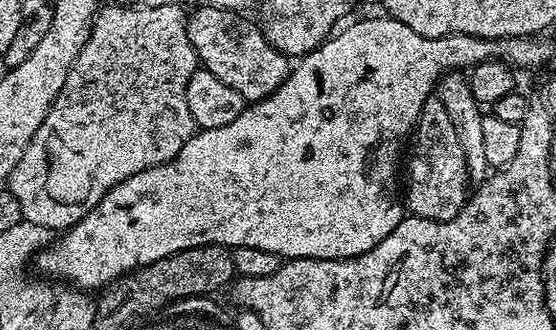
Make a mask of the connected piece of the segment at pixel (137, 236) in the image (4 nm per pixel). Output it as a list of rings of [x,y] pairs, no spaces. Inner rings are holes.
[[[381,16],[366,17],[363,21],[352,22],[347,29],[339,28],[322,44],[317,45],[315,49],[311,49],[305,57],[301,58],[291,68],[290,74],[268,96],[247,104],[243,113],[237,115],[232,123],[219,129],[199,128],[190,136],[188,143],[184,143],[184,147],[180,147],[180,151],[171,161],[140,171],[136,175],[124,179],[116,187],[112,187],[106,192],[104,199],[100,199],[100,203],[96,203],[96,207],[92,207],[92,211],[88,211],[88,215],[81,217],[75,225],[70,226],[59,236],[62,237],[59,241],[57,238],[37,254],[36,265],[38,261],[38,269],[42,272],[39,274],[50,279],[57,279],[62,283],[69,283],[76,290],[96,289],[95,291],[102,291],[119,277],[134,269],[155,263],[156,260],[164,259],[174,252],[201,245],[225,245],[234,249],[260,247],[260,251],[272,251],[277,257],[283,259],[296,257],[348,259],[372,251],[372,247],[376,247],[376,243],[380,243],[380,239],[384,239],[384,235],[393,231],[404,216],[400,181],[398,185],[398,152],[401,151],[406,137],[408,141],[408,138],[413,134],[420,111],[426,100],[435,92],[438,80],[448,72],[465,70],[471,64],[470,45],[472,45],[471,38],[465,35],[452,37],[416,35],[416,31],[412,31],[412,27],[404,27],[404,23],[400,23],[395,17]]]

